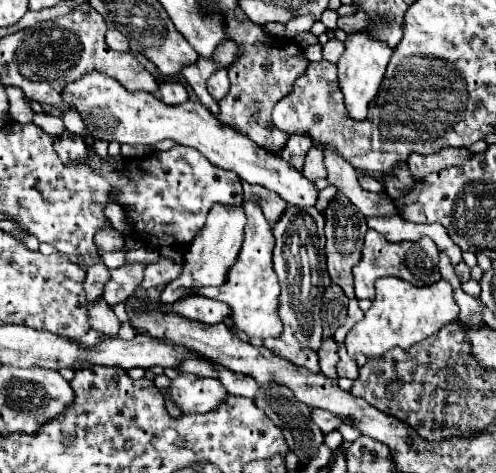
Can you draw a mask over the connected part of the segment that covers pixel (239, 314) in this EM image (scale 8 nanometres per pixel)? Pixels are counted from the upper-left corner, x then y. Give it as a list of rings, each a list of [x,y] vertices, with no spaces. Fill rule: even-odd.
[[[244,203],[246,209],[246,235],[244,235],[244,247],[238,255],[238,261],[230,267],[230,273],[226,277],[226,283],[220,287],[206,287],[200,289],[198,293],[210,299],[220,299],[224,301],[232,311],[230,319],[234,325],[244,331],[248,337],[278,337],[282,331],[282,323],[276,315],[278,307],[278,293],[280,285],[276,279],[276,273],[272,269],[272,249],[274,249],[274,237],[270,231],[270,223],[262,215],[260,207],[254,203]]]

